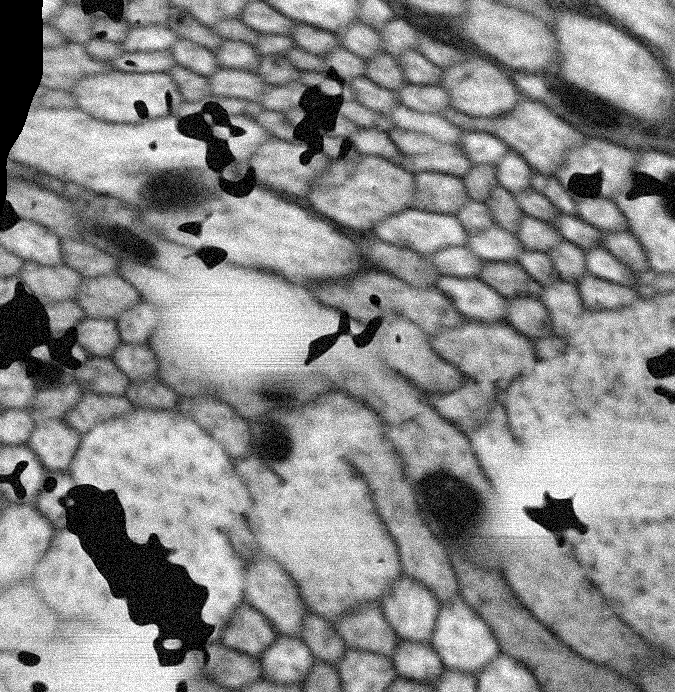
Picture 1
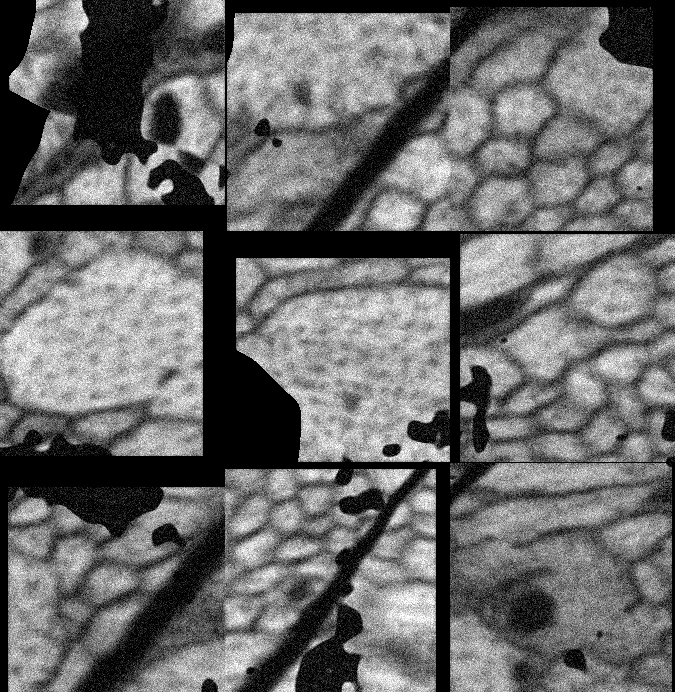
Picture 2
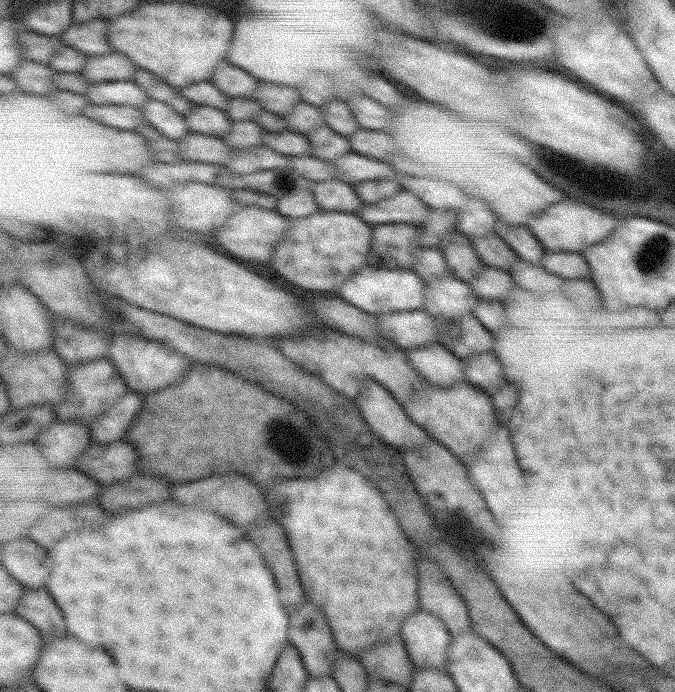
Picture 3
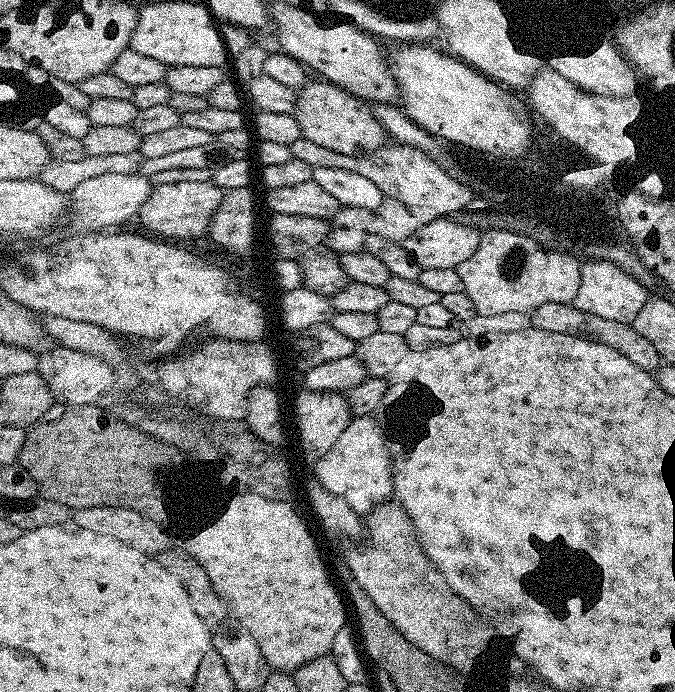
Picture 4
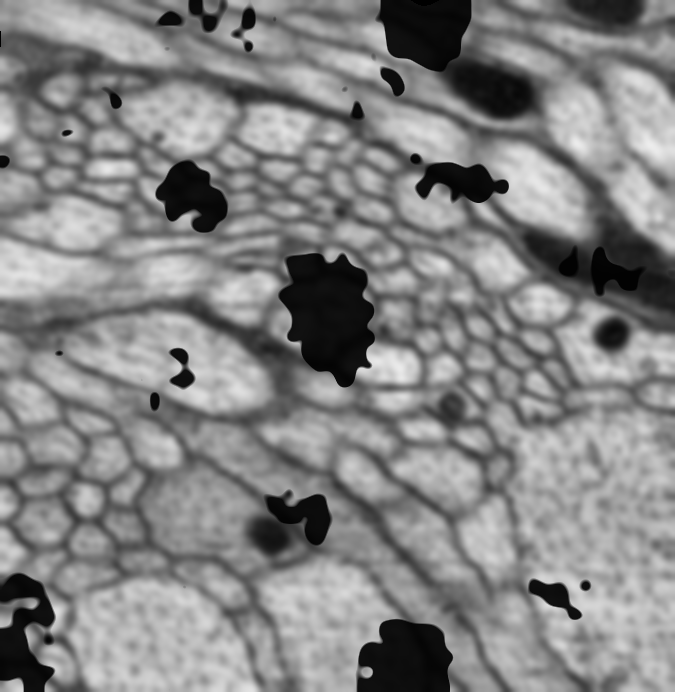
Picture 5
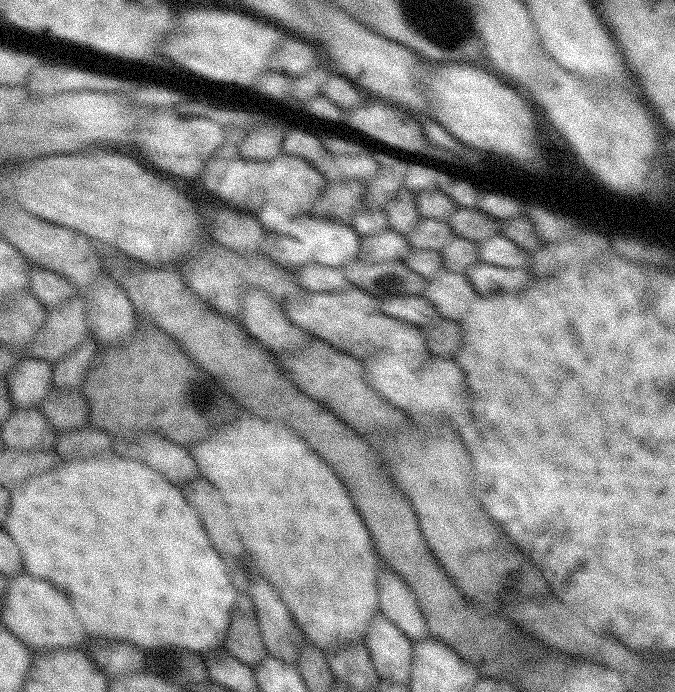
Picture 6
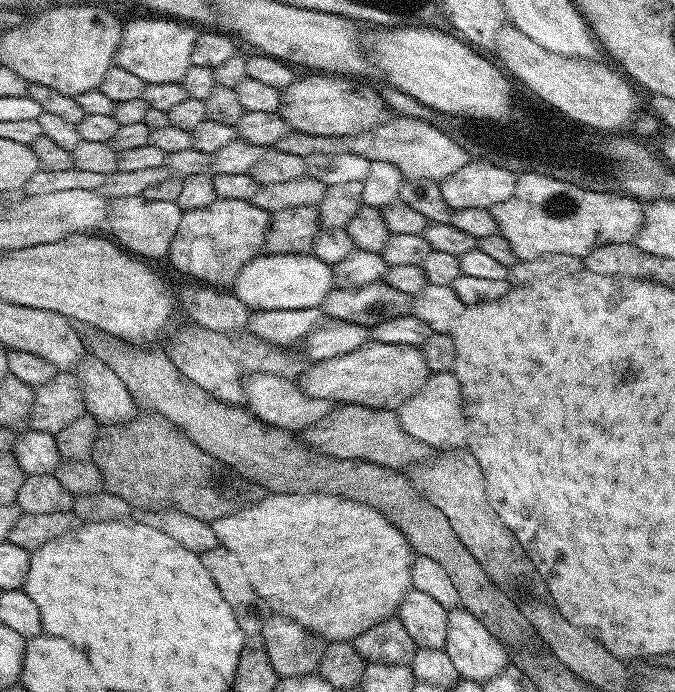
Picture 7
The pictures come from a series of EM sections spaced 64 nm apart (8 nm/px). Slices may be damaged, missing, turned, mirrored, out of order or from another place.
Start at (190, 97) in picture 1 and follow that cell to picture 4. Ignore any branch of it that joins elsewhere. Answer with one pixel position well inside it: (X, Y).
(61, 147)

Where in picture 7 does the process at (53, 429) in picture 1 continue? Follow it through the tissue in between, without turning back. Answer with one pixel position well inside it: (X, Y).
(8, 565)

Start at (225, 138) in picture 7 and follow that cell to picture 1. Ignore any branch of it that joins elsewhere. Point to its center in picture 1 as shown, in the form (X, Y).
(378, 99)

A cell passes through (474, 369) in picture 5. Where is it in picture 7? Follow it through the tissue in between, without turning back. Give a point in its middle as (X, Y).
(406, 249)

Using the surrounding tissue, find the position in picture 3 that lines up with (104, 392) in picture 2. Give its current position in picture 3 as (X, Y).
(169, 672)

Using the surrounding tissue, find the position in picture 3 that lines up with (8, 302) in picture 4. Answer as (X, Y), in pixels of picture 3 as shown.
(87, 286)

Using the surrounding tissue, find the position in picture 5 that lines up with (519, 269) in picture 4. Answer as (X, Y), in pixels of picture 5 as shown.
(621, 342)

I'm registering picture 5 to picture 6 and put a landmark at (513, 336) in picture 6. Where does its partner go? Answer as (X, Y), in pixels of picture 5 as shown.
(546, 459)

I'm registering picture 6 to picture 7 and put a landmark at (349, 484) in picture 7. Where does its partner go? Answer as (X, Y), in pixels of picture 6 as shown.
(313, 430)

